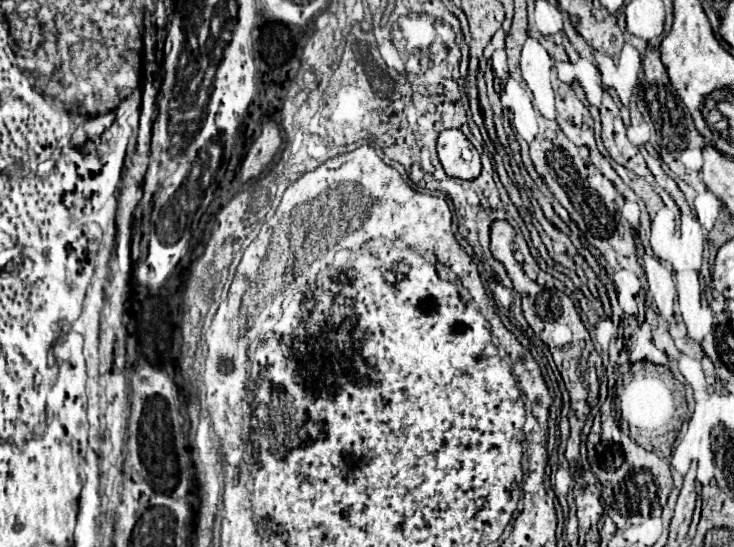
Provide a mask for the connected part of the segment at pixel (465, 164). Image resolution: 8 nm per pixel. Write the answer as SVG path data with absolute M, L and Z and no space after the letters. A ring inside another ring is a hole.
M442 130L438 136L438 158L448 176L472 180L480 174L480 154L462 130Z

